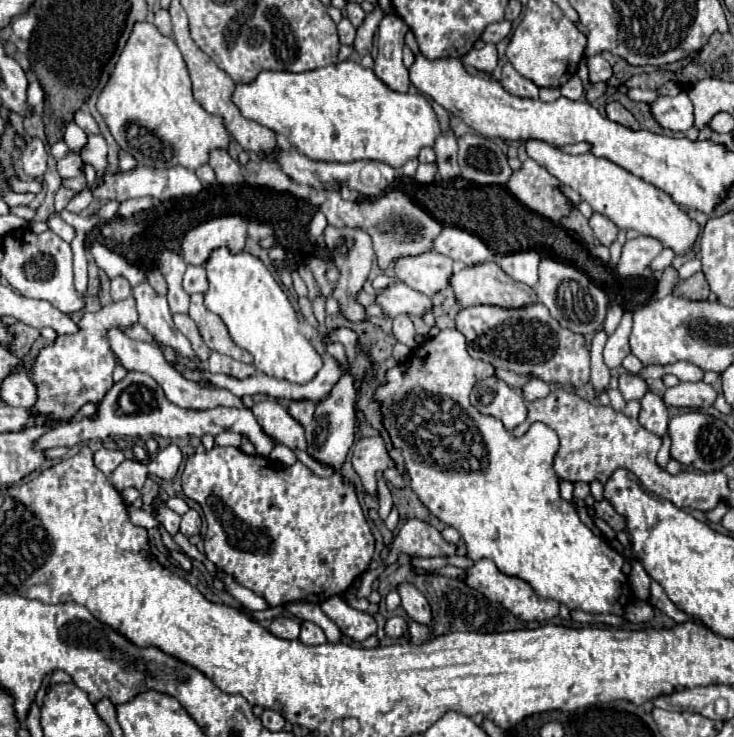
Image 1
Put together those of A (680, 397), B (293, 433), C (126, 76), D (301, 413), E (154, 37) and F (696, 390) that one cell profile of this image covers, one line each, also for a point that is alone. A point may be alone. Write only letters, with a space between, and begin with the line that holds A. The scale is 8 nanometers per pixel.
A F
B
C E
D

